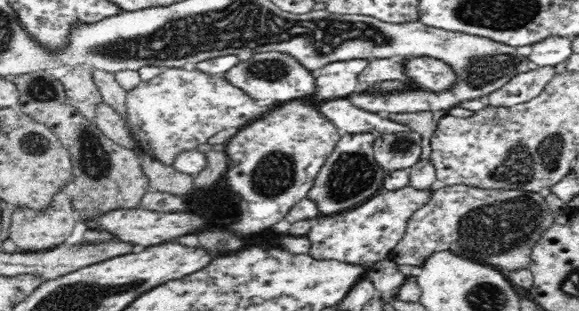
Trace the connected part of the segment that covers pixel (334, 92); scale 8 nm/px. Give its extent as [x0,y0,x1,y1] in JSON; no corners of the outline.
[311,58,370,102]

